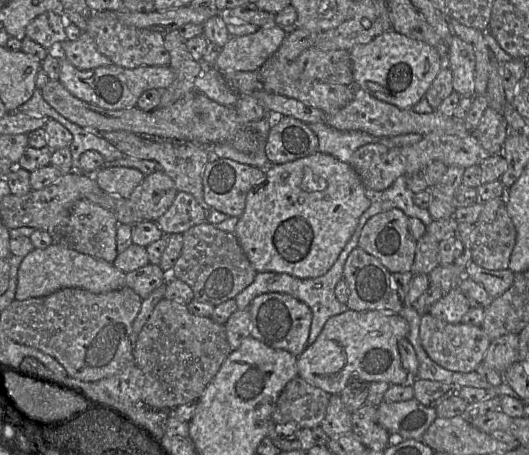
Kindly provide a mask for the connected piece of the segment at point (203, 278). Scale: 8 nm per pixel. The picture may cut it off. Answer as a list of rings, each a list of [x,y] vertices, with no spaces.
[[[208,221],[191,227],[183,235],[181,254],[169,277],[188,284],[194,299],[217,306],[234,299],[254,280],[257,272],[241,248],[234,233],[216,228]]]

